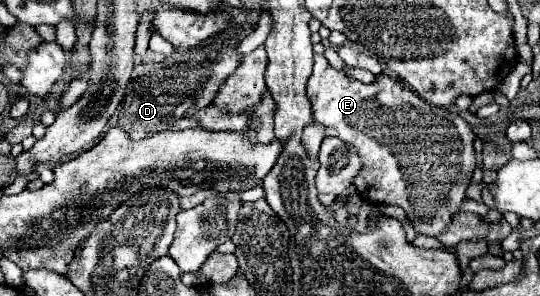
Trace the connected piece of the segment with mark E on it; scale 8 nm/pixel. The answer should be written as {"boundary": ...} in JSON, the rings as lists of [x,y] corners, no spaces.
{"boundary":[[[314,54],[314,72],[308,80],[308,96],[314,120],[326,126],[326,136],[336,136],[358,150],[362,158],[362,170],[354,178],[354,186],[366,202],[374,206],[400,206],[406,212],[410,224],[414,224],[414,230],[428,232],[426,236],[436,238],[448,230],[452,216],[458,214],[462,202],[466,200],[466,190],[476,168],[472,146],[474,132],[470,124],[460,118],[460,114],[452,114],[448,108],[426,104],[426,100],[384,72],[378,74],[372,84],[352,80],[342,70],[332,68],[322,54]]]}

